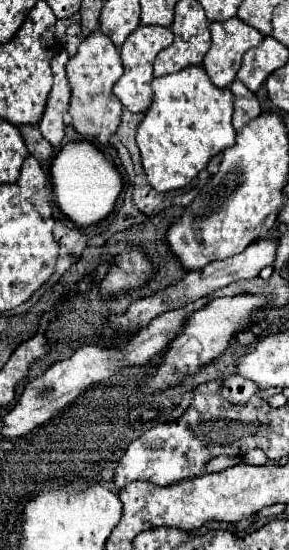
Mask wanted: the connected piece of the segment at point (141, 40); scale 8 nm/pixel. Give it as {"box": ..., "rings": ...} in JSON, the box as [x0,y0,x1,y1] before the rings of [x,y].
{"box":[113,24,173,112],"rings":[[[139,24],[137,30],[133,30],[129,34],[129,38],[125,40],[125,44],[121,46],[121,60],[123,60],[123,68],[125,74],[117,80],[113,94],[121,100],[121,104],[131,110],[131,112],[145,112],[153,100],[153,92],[151,92],[151,80],[153,80],[153,62],[157,58],[157,54],[167,48],[173,42],[173,32],[169,28],[163,26],[145,26]]]}

